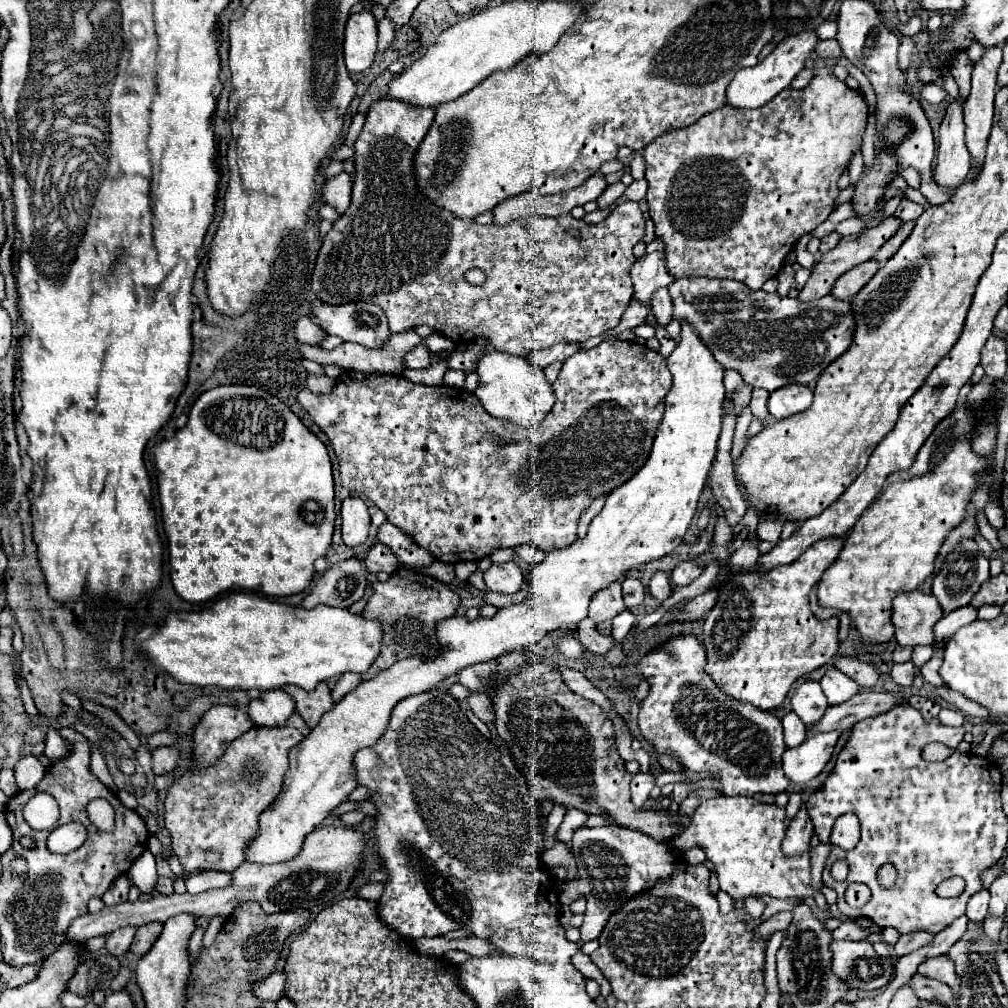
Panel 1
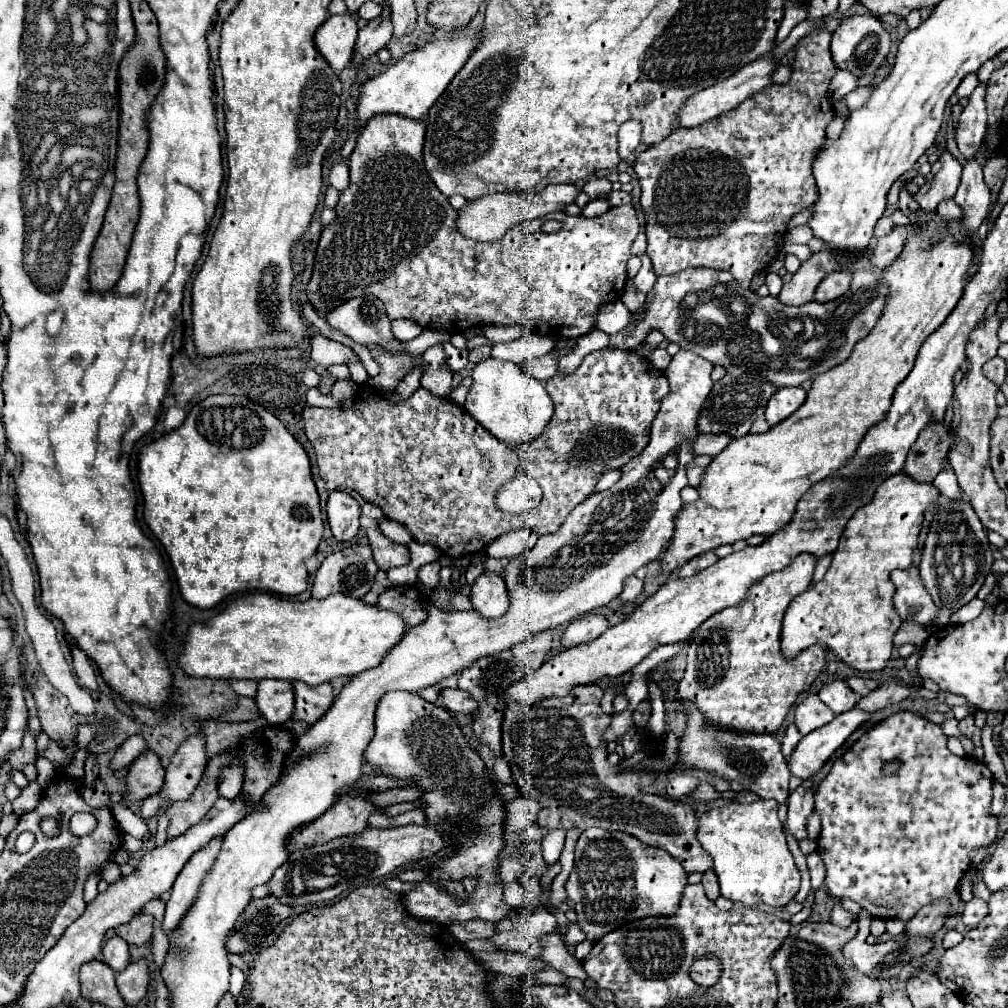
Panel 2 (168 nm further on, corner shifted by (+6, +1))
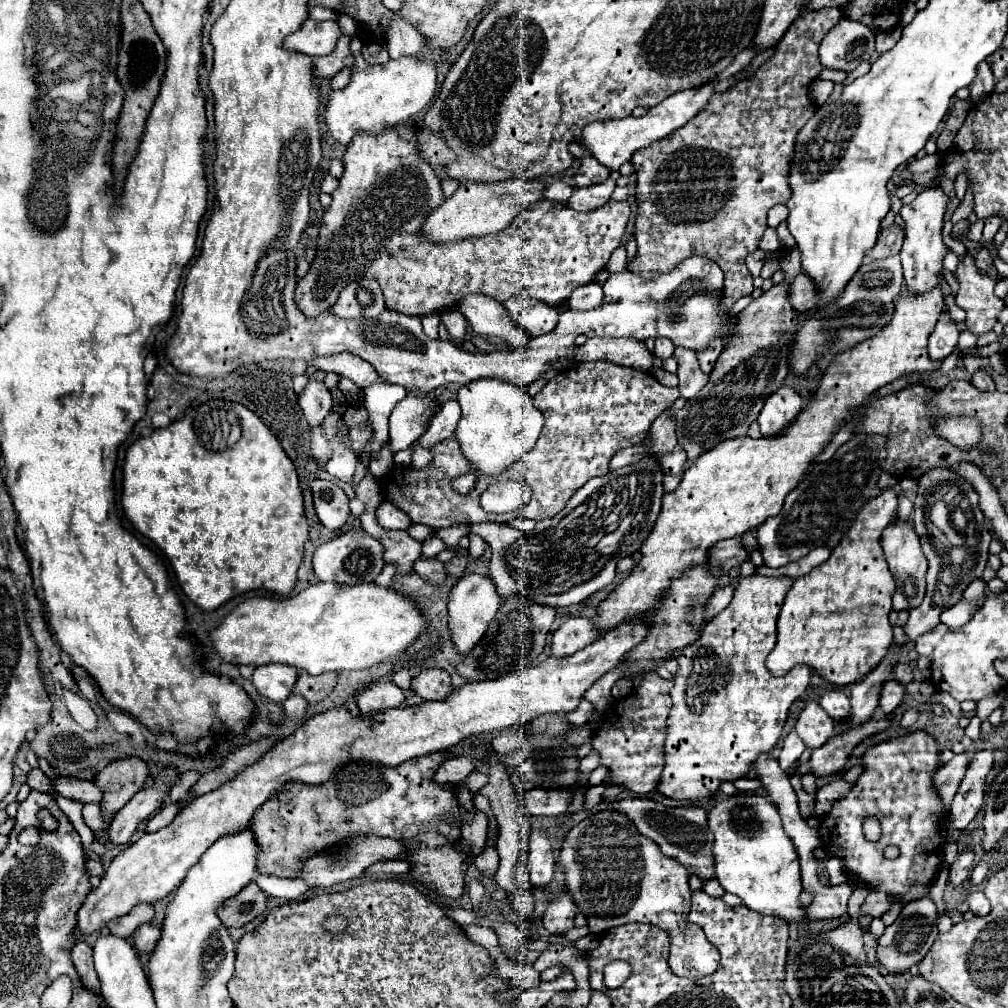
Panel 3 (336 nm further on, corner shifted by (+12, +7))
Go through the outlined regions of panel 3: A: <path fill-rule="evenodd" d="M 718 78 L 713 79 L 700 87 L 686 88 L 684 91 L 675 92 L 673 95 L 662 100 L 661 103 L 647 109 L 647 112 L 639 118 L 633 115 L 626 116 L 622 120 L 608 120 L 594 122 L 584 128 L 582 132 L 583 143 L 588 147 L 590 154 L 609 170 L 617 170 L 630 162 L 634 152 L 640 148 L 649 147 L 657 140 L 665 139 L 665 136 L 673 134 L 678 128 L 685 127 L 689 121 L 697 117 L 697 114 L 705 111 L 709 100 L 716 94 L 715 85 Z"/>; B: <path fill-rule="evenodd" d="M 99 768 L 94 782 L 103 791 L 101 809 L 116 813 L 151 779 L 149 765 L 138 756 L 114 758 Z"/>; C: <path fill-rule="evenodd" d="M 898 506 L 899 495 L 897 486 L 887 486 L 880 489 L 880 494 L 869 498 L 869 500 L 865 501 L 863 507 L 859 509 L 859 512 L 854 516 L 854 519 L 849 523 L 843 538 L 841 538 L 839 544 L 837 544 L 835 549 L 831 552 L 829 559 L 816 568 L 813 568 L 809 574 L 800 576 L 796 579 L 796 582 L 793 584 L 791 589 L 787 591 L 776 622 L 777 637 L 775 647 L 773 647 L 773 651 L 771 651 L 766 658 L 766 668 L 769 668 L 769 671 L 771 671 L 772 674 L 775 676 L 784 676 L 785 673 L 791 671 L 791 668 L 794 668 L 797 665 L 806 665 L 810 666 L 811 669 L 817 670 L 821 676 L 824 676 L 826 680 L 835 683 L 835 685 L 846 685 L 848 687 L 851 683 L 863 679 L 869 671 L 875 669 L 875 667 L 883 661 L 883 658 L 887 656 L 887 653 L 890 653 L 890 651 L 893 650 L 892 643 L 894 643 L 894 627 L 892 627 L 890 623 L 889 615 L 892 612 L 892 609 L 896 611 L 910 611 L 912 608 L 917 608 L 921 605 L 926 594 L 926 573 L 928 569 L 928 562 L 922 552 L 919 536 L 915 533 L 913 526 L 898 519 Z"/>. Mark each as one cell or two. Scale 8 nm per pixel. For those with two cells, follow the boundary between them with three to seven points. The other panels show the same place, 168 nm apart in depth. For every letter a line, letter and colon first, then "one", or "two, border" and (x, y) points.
A: one
B: one
C: two, border (897, 519), (880, 535), (883, 560), (895, 583), (891, 597), (892, 608)

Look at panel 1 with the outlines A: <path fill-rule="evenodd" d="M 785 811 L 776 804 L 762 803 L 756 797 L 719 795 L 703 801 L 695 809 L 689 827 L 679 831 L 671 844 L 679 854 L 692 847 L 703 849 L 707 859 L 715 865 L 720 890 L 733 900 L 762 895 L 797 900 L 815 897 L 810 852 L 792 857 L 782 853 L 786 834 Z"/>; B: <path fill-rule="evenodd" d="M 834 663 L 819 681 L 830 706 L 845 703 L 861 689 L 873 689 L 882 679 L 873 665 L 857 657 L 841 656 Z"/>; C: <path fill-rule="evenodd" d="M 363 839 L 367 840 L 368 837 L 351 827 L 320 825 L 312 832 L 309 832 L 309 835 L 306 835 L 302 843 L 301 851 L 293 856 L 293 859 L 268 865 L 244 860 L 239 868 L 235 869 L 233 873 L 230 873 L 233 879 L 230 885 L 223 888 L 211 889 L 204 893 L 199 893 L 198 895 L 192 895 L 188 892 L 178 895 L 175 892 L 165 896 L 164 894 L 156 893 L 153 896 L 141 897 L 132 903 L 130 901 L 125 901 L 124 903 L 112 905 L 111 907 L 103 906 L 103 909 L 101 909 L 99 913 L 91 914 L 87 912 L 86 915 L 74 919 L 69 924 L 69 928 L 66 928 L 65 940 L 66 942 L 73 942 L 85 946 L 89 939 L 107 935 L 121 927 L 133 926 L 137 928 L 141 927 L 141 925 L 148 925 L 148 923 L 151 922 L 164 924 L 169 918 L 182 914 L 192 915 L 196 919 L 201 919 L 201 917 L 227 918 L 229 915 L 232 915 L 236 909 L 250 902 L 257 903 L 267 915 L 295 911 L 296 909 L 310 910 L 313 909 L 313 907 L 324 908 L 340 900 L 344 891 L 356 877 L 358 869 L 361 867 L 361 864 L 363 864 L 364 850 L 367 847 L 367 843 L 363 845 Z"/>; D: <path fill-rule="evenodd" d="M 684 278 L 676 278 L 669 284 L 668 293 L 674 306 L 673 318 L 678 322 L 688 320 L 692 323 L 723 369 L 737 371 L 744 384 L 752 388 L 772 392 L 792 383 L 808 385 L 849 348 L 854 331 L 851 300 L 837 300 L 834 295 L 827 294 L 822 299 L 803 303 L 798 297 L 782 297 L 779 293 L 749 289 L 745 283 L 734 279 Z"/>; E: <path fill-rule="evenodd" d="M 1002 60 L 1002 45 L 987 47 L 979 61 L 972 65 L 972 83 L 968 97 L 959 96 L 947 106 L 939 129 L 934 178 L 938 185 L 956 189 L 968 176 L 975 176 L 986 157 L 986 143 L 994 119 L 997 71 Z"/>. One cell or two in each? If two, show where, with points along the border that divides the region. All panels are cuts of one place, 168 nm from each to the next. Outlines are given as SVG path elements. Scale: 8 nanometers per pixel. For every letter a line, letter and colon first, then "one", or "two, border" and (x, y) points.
A: one
B: two, border (834, 667), (839, 668), (861, 688)
C: one
D: one
E: two, border (966, 98), (963, 106), (963, 115), (965, 144), (971, 156), (970, 175)

